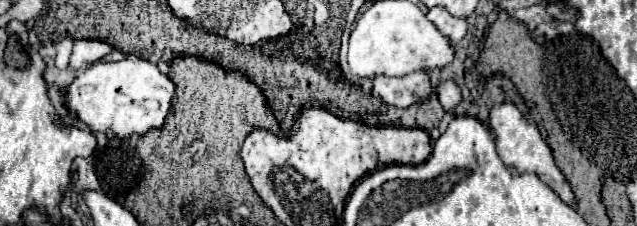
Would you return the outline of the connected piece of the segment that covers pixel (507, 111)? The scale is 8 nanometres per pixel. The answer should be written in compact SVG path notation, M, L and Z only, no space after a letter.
M502 103L502 105L494 105L490 111L490 127L496 135L496 149L500 159L504 161L504 165L512 167L514 173L534 173L538 175L540 181L544 181L566 205L574 207L574 193L570 189L570 185L566 183L562 171L556 167L554 157L550 147L546 145L546 141L542 139L538 127L534 123L530 123L514 103Z

